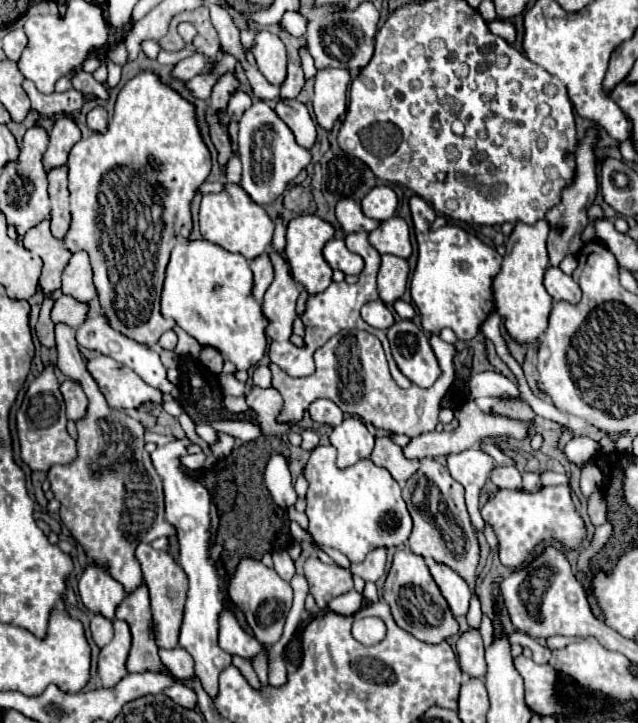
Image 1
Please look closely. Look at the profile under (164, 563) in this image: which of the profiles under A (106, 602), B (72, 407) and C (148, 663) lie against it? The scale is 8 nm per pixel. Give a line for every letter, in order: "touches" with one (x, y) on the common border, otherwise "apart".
A: apart
B: apart
C: touches (151, 615)

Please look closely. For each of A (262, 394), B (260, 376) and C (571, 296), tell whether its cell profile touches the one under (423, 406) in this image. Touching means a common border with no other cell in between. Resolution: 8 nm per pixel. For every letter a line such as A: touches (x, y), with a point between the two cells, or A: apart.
A: touches (283, 406)
B: touches (270, 375)
C: apart

